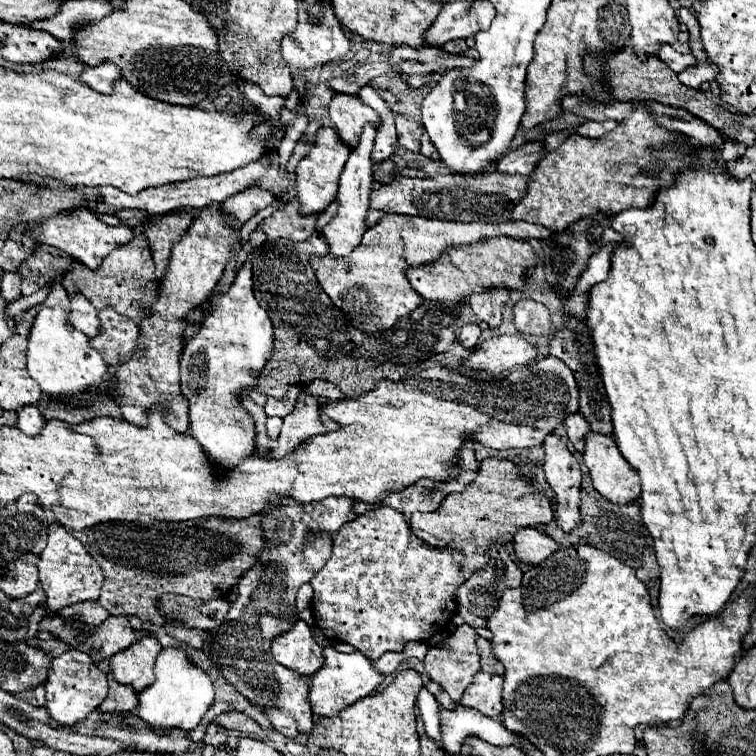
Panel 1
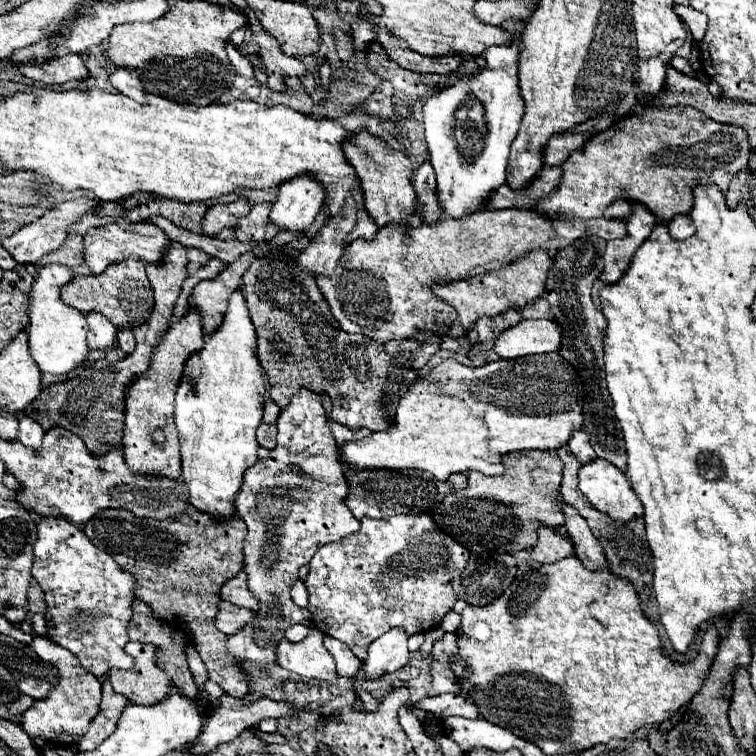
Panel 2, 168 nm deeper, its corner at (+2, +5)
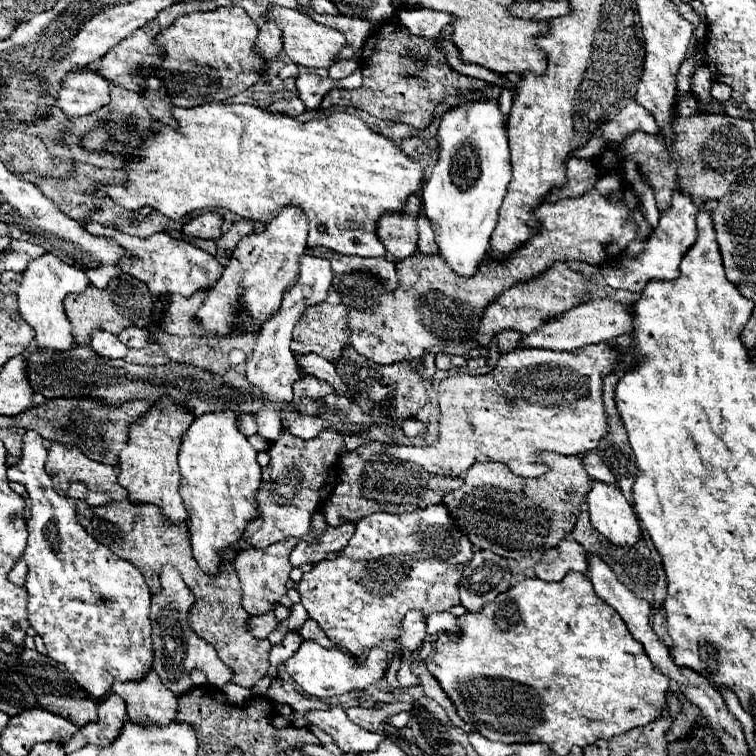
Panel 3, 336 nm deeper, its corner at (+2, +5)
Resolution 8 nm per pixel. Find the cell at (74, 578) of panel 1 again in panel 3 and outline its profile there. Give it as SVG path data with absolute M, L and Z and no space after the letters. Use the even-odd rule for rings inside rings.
M26 430L22 436L22 458L16 466L8 468L8 480L26 486L30 498L28 518L28 546L24 560L28 564L28 622L42 636L48 656L62 662L74 680L98 700L112 688L116 680L142 680L146 670L152 666L152 640L150 640L150 590L144 576L136 566L118 558L108 546L98 544L90 534L76 522L76 502L70 496L58 494L44 470L46 444L44 438L34 430Z

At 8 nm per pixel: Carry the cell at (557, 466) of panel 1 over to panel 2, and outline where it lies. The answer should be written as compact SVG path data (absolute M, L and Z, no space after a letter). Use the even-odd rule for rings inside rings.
M562 502L558 506L562 506L562 510L566 514L564 528L570 532L570 538L572 538L574 550L576 550L576 556L582 560L582 564L586 564L588 570L608 568L606 554L604 554L602 546L598 544L598 540L594 538L594 534L590 532L586 520L572 506L568 506L566 502Z

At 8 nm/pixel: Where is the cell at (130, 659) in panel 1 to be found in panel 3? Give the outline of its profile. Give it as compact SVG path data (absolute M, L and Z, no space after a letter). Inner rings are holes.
M150 668L142 680L114 682L112 690L124 698L132 722L172 722L178 710L176 696L160 682Z

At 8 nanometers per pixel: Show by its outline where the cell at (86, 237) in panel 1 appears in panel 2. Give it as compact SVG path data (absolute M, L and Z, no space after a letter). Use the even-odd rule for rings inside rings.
M150 222L144 224L108 224L100 228L90 228L84 236L84 264L90 268L92 274L102 274L110 264L118 264L122 260L134 258L134 260L144 260L150 264L160 264L166 248L170 246L170 238Z

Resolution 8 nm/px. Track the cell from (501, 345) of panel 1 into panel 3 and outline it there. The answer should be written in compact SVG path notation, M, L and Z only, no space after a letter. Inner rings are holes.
M592 300L588 304L568 310L556 318L550 318L550 322L542 322L534 332L522 336L520 346L522 348L544 348L544 350L554 350L554 352L572 352L572 350L578 350L578 348L584 348L590 344L618 338L628 332L630 332L628 306L622 306L614 300Z

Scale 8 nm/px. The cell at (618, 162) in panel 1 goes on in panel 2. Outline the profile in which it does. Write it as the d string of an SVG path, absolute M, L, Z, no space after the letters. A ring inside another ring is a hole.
M690 106L648 108L642 116L626 116L612 128L596 134L562 166L562 184L536 206L538 212L566 214L568 218L602 218L606 206L624 198L644 204L658 220L692 210L692 190L698 184L716 184L722 192L748 166L750 144L740 126L714 122Z

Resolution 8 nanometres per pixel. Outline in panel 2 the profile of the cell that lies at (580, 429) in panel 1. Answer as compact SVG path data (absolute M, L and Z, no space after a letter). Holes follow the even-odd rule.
M584 430L574 432L574 436L572 436L572 440L568 442L568 446L572 448L574 456L576 456L582 464L588 464L588 462L592 462L592 460L596 458L596 454L594 454L590 442L588 442L588 434L586 434Z

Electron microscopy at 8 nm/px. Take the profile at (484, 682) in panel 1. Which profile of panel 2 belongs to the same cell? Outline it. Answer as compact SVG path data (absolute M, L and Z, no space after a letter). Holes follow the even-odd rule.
M438 694L432 698L424 698L418 702L418 708L438 714L440 718L462 716L462 718L478 718L478 708L472 700L462 698L460 694Z

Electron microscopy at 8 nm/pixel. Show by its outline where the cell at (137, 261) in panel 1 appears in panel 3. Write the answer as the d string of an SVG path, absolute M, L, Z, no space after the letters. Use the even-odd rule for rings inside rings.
M122 274L114 280L110 280L110 284L104 290L88 284L84 292L66 296L64 308L66 308L68 320L72 322L74 338L78 338L78 344L88 344L94 328L104 328L112 334L118 334L120 330L124 330L128 326L138 326L138 328L148 326L150 314L154 310L154 300L144 282L140 282L138 278L134 278L130 274Z

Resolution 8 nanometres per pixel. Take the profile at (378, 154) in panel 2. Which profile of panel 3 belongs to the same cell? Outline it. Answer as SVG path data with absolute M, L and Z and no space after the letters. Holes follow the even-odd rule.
M410 196L400 212L388 212L378 222L378 236L386 246L386 250L396 260L408 258L416 252L416 242L418 242L416 216L420 202L422 202L420 196Z

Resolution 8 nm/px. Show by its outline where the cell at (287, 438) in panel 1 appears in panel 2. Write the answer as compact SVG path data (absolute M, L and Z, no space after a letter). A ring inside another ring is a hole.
M300 388L292 398L290 404L280 412L276 420L278 428L278 444L270 450L270 458L256 462L244 474L244 484L236 498L238 516L246 522L248 534L244 540L244 570L248 574L250 592L260 600L260 610L256 612L254 622L242 628L238 634L228 636L228 650L248 662L256 662L264 668L274 664L274 630L286 630L292 624L300 623L306 626L312 624L311 614L306 608L299 608L290 598L290 588L298 580L298 568L318 552L324 544L338 542L348 534L354 534L360 528L360 522L352 516L352 512L344 504L344 496L348 492L348 484L344 480L342 464L338 464L338 450L334 436L326 422L326 410L322 402L318 402L318 394ZM296 466L304 476L296 478L292 472Z

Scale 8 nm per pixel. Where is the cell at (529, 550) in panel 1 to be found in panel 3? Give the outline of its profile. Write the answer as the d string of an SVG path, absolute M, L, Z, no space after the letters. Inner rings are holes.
M564 538L556 548L544 552L542 560L536 564L536 576L554 582L562 580L568 570L586 572L586 566L586 550L576 540Z

